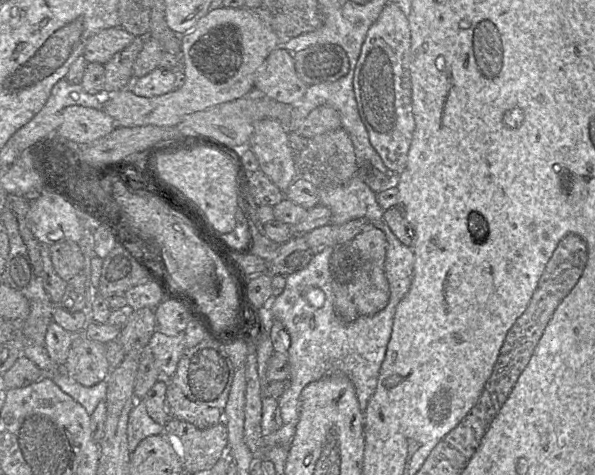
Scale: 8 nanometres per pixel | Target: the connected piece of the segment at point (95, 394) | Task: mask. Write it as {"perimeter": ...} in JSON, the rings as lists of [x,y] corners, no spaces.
{"perimeter":[[[63,366],[61,369],[59,369],[57,372],[51,373],[51,374],[45,374],[45,375],[51,375],[53,381],[68,395],[70,395],[73,399],[75,399],[78,403],[80,403],[86,411],[91,415],[93,411],[96,409],[98,403],[102,400],[106,400],[106,393],[107,393],[107,378],[102,380],[101,382],[93,385],[93,386],[83,386],[76,381],[74,381],[72,378],[69,377],[67,373],[64,372]]]}

